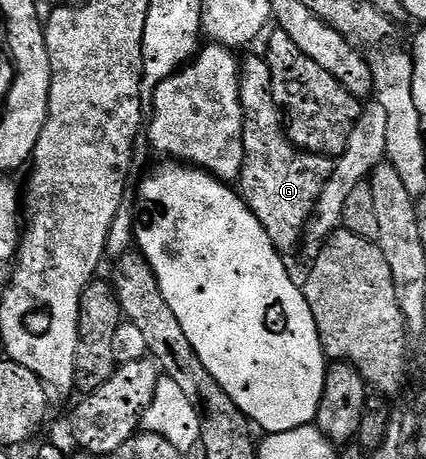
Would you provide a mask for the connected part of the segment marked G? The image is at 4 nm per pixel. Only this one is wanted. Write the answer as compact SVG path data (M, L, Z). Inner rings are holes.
M263 55L243 57L240 65L240 101L244 115L244 166L238 181L239 191L248 209L262 222L266 234L270 234L270 242L282 254L289 254L305 239L308 221L312 218L316 203L331 177L334 165L333 157L319 156L313 152L303 152L288 139L286 121L282 109L276 103L276 95L272 92L272 75L267 59Z

